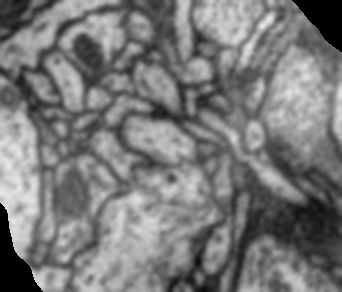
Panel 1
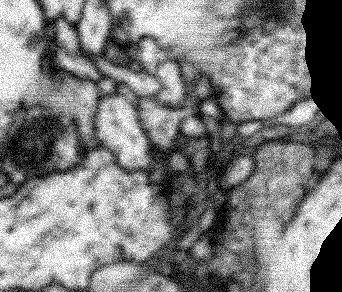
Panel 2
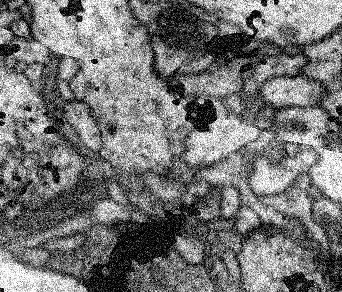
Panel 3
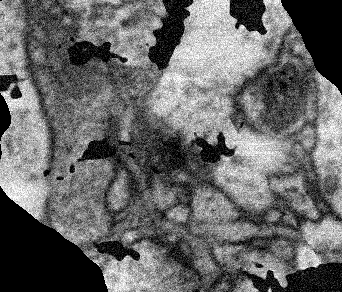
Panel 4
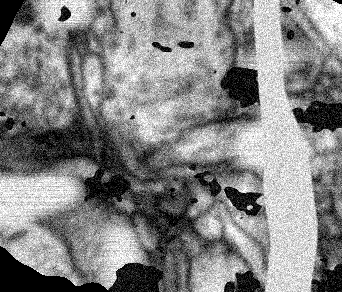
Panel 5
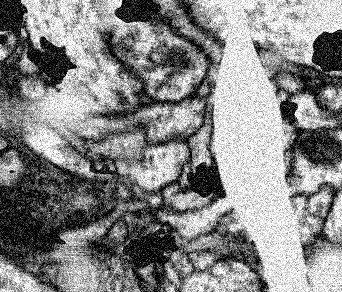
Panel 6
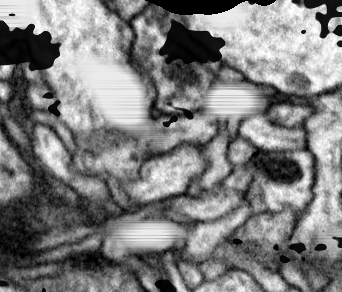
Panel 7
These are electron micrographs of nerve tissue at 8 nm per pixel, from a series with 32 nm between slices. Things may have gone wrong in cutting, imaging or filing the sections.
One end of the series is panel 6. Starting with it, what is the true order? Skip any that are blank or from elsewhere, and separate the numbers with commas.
6, 7, 1, 5, 3, 2, 4

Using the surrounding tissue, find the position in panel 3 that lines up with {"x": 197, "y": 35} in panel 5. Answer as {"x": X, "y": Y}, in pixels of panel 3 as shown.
{"x": 112, "y": 42}

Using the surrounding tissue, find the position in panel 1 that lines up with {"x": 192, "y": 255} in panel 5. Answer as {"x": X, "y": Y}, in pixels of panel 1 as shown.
{"x": 233, "y": 54}

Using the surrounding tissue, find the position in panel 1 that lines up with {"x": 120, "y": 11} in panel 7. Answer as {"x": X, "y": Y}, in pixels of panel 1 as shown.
{"x": 65, "y": 279}

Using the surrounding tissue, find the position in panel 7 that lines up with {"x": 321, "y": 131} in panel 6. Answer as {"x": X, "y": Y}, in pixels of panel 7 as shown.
{"x": 276, "y": 150}

